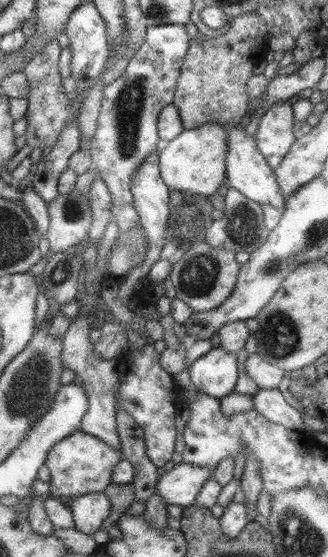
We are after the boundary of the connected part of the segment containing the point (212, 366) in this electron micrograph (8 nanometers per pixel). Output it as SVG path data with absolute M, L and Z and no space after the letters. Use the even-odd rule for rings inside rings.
M221 347L211 348L195 359L187 368L189 381L197 392L203 392L218 400L233 391L237 379L235 355Z

